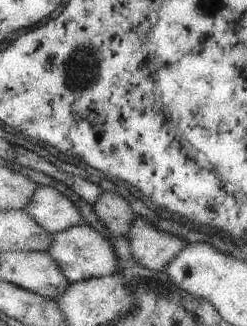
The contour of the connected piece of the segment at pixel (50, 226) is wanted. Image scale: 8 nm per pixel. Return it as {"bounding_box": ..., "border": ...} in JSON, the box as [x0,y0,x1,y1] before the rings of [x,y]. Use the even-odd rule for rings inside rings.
{"bounding_box":[25,185,85,234],"border":[[[40,185],[34,194],[34,202],[30,202],[25,211],[52,234],[82,225],[85,220],[76,202],[72,202],[60,190],[44,185]]]}

